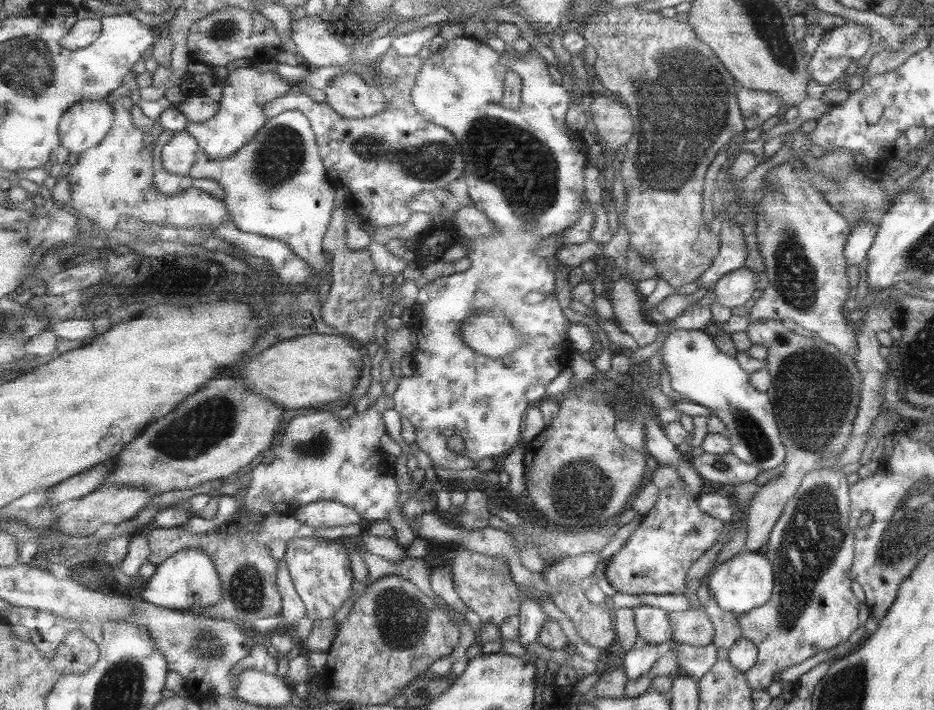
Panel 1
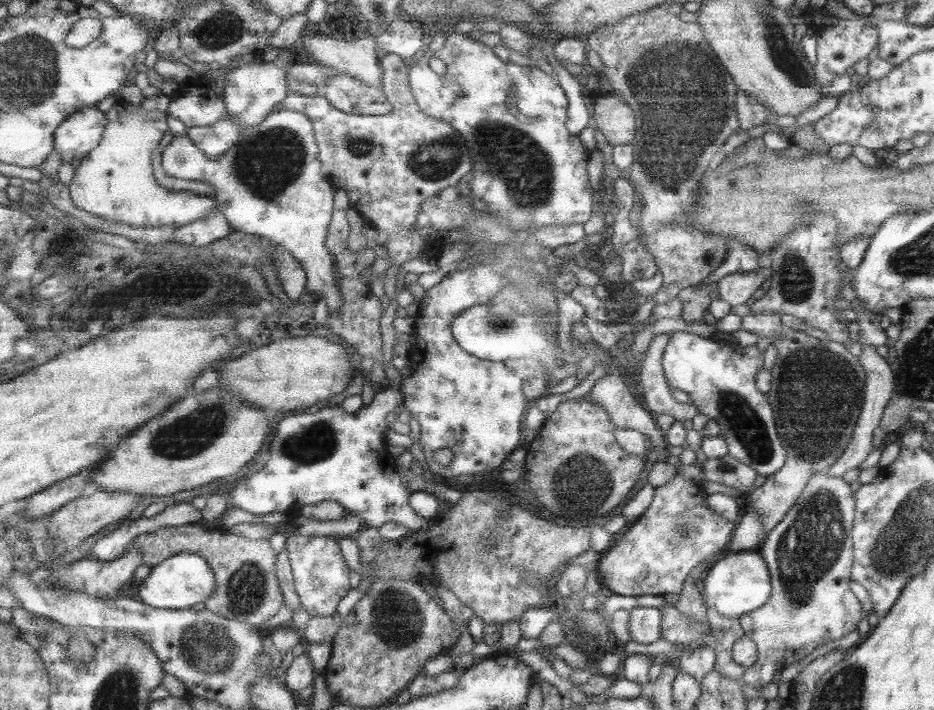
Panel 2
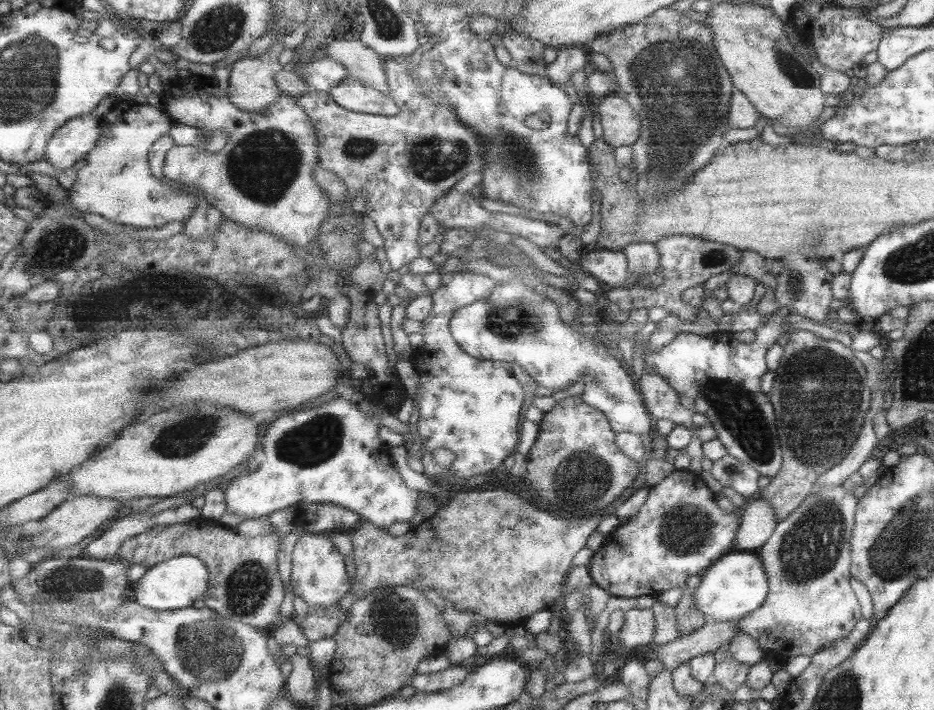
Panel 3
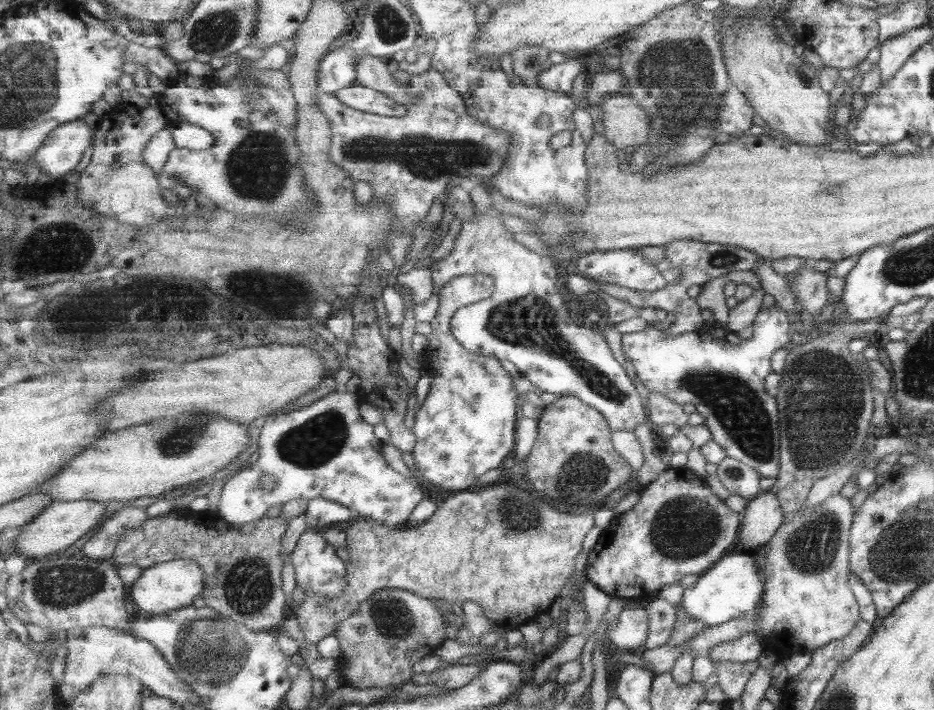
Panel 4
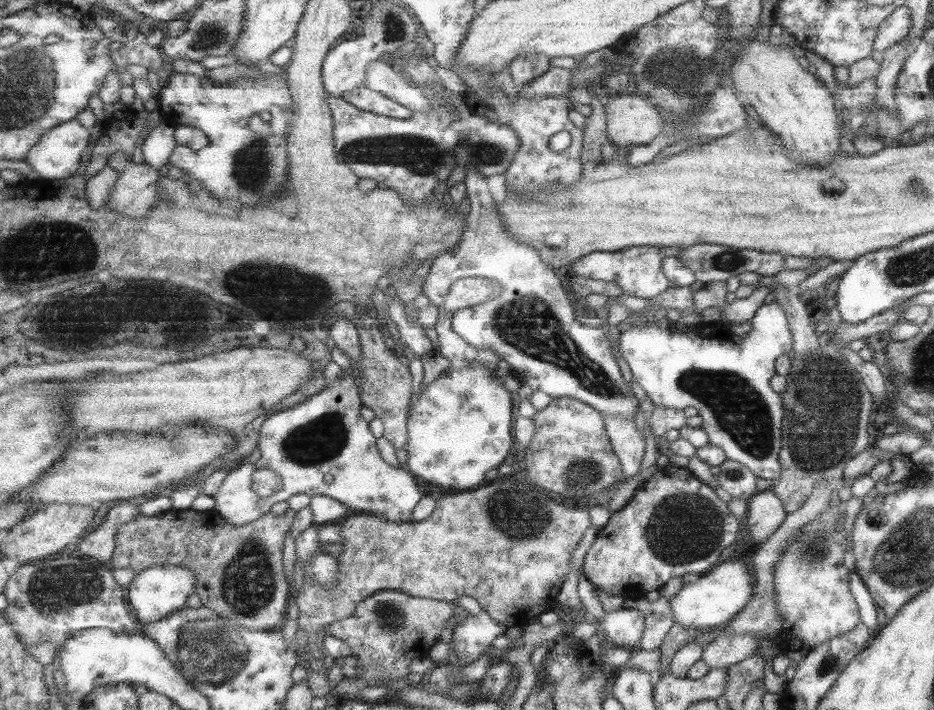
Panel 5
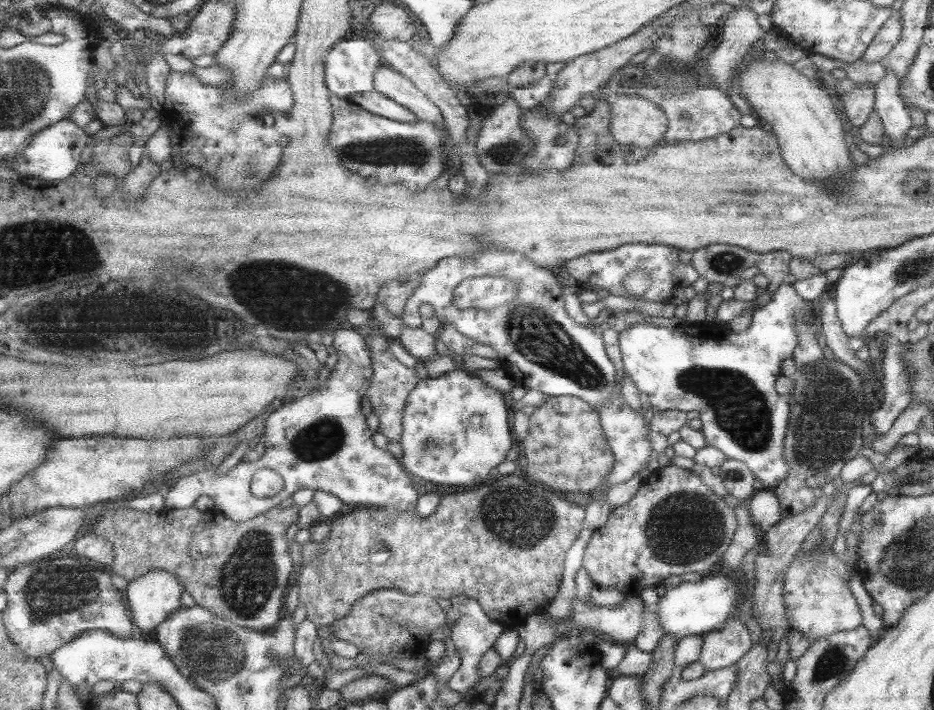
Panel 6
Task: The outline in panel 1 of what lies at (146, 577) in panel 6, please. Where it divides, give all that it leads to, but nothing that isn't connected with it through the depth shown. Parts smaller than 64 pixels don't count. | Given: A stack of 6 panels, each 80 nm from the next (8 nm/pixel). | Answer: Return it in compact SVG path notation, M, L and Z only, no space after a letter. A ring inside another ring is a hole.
M181 550L156 566L140 597L145 602L171 610L188 610L195 606L205 610L224 601L224 588L211 555L203 550Z

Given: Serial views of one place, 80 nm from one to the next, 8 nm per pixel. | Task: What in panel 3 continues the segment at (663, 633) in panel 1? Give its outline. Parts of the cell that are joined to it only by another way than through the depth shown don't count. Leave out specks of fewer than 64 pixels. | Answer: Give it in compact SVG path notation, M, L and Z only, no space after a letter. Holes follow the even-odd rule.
M651 608L626 612L624 627L616 639L622 645L635 649L653 642L656 637L656 614Z

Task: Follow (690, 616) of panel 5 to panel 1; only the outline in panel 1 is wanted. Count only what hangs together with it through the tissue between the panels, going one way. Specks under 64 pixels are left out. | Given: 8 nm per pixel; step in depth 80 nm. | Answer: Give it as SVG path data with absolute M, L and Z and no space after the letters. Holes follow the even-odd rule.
M742 551L725 564L719 564L707 579L709 590L715 595L717 602L725 609L737 616L748 610L764 604L772 596L775 585L775 574L772 563L760 552Z

